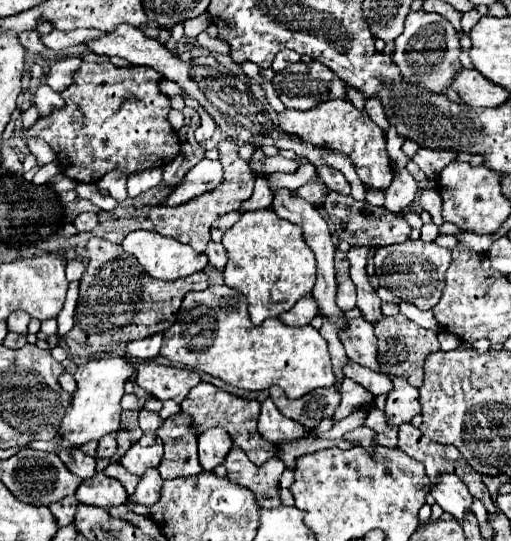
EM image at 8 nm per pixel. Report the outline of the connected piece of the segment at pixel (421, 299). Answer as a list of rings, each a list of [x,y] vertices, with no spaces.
[[[406,240],[402,244],[390,244],[382,246],[374,254],[374,266],[376,266],[376,276],[380,278],[380,286],[388,288],[394,296],[418,306],[420,310],[430,310],[438,304],[444,288],[444,272],[448,270],[452,258],[448,248],[438,248],[434,242],[422,242],[422,240]]]

